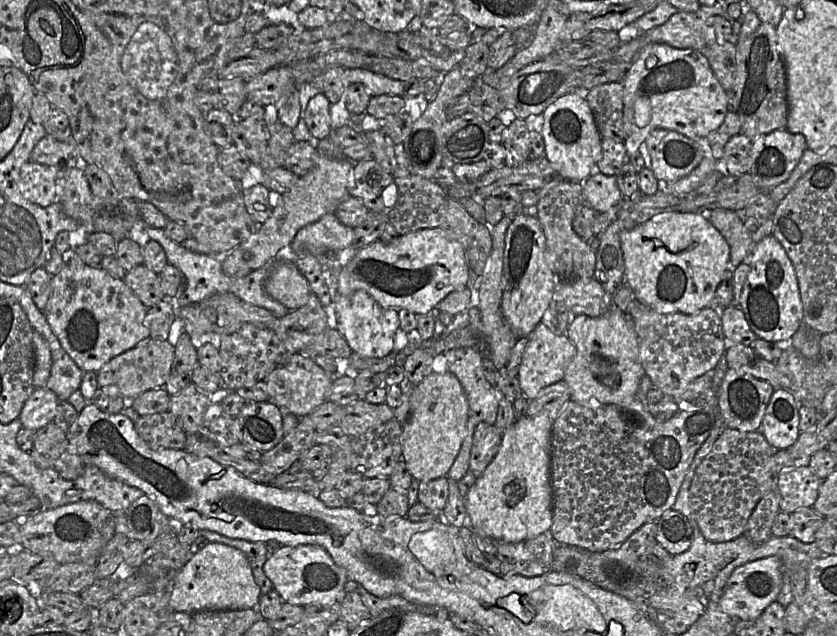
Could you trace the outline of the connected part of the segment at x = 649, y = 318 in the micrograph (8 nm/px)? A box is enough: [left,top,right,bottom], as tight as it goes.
[591,232,727,405]

